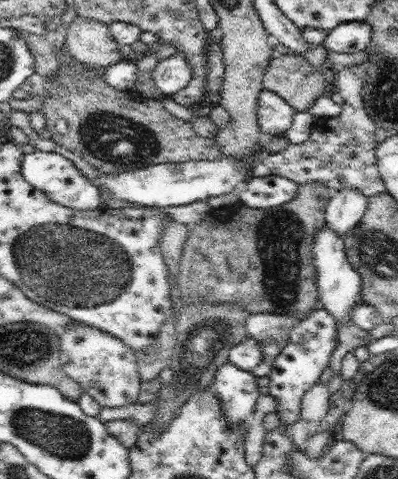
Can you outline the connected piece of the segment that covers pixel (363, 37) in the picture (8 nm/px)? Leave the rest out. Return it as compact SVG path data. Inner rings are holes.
M346 21L327 33L324 47L340 53L361 53L372 44L370 25L364 21Z

